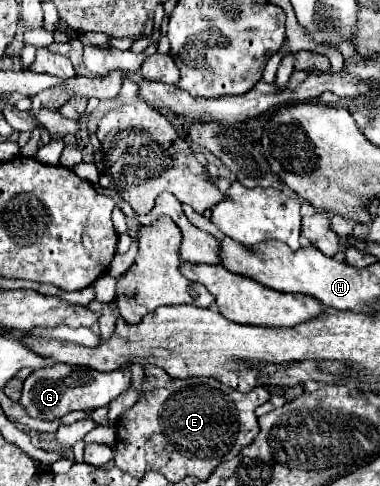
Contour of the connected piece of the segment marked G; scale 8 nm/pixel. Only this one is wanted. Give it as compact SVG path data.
M53 364L31 372L31 376L23 384L19 404L31 418L57 420L73 410L95 410L107 406L111 400L121 396L129 386L131 386L131 374L127 370L97 372L83 366Z

